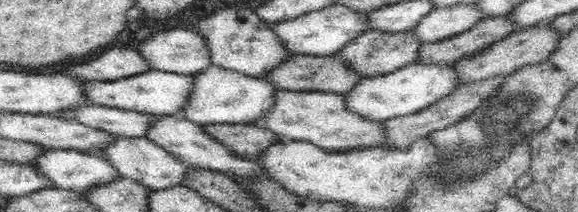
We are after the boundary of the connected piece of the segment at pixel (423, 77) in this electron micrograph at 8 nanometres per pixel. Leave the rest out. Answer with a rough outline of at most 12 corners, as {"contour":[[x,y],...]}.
{"contour":[[458,60],[363,77],[346,97],[369,119],[415,114],[463,85]]}

